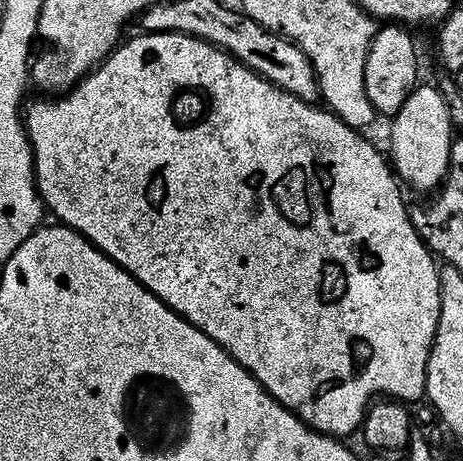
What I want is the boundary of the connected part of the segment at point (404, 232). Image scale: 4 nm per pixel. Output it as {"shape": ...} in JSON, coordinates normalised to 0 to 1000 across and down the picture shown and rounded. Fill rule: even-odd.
{"shape":[[[298,69],[292,82],[274,80],[257,89],[246,111],[231,121],[214,143],[203,145],[175,178],[156,195],[145,195],[132,208],[110,210],[99,221],[73,221],[52,239],[52,267],[56,291],[65,299],[67,321],[73,325],[73,377],[82,403],[82,421],[91,430],[97,453],[108,464],[117,462],[127,484],[151,490],[164,503],[173,503],[216,547],[231,551],[259,581],[268,581],[289,601],[300,616],[322,629],[346,649],[363,668],[371,668],[391,690],[406,692],[417,707],[432,711],[475,755],[484,755],[525,798],[542,811],[557,831],[590,859],[613,885],[622,885],[648,913],[689,933],[693,941],[715,944],[732,954],[745,952],[745,941],[756,941],[775,931],[790,902],[790,892],[801,874],[819,859],[836,866],[853,866],[870,876],[888,876],[920,852],[920,800],[924,798],[924,772],[942,729],[942,711],[950,694],[950,577],[940,553],[931,551],[920,527],[914,525],[903,499],[894,492],[890,464],[877,458],[877,438],[868,432],[870,406],[855,384],[832,332],[825,334],[797,308],[788,289],[760,280],[743,269],[728,252],[687,226],[672,226],[631,208],[618,195],[590,182],[575,169],[564,169],[553,156],[544,156],[525,134],[512,134],[499,117],[449,95],[430,82],[417,82],[404,74],[328,74]]]}

